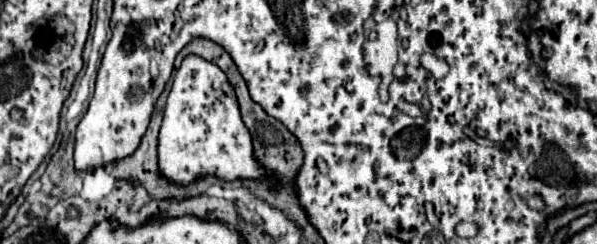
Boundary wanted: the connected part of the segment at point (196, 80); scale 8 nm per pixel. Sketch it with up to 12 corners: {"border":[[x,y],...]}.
{"border":[[201,56],[175,74],[159,172],[265,178],[225,72]]}

